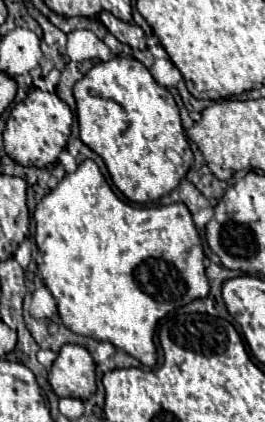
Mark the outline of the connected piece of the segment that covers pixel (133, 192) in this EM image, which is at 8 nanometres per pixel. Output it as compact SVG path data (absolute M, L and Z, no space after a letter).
M115 56L109 62L93 66L75 84L73 94L77 100L77 122L81 130L81 140L105 160L113 184L131 202L139 204L155 202L161 196L167 196L181 182L181 178L185 178L187 170L193 166L193 152L181 126L179 108L169 90L159 86L139 60Z

